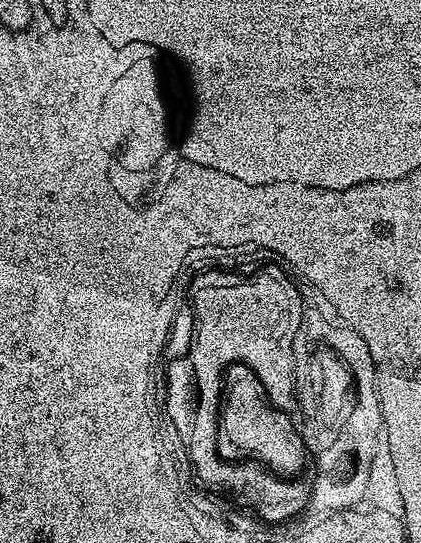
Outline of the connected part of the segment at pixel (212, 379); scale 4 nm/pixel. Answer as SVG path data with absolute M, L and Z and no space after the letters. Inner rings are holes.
M265 272L265 273L264 273L264 274L262 274L262 276L257 276L257 280L245 280L245 284L237 284L237 283L236 283L236 282L234 282L234 281L233 281L233 276L205 276L205 280L213 280L213 284L217 284L217 288L205 288L205 284L201 284L201 288L197 288L197 289L195 289L195 290L194 290L194 291L193 291L193 295L192 295L192 297L191 297L191 299L192 299L192 300L193 300L193 301L195 301L195 303L197 303L197 344L193 344L193 353L192 353L192 354L191 354L191 355L190 355L190 356L188 356L188 358L179 358L179 359L178 359L178 360L175 360L175 361L172 361L172 363L170 363L170 364L169 364L169 365L168 365L168 368L167 368L167 375L166 375L166 377L165 377L165 409L166 409L166 410L167 410L167 414L168 414L168 415L169 415L169 417L170 417L170 418L171 418L171 422L172 422L172 423L173 423L173 425L174 425L174 426L175 426L175 430L179 430L179 438L183 438L183 446L184 446L184 447L185 447L185 449L186 449L186 450L187 450L187 454L188 454L188 455L189 455L189 462L190 462L190 465L193 465L193 466L195 466L195 472L196 472L196 475L197 475L197 476L198 476L198 477L199 477L199 480L200 480L200 483L201 483L201 480L202 480L202 482L203 482L203 483L205 483L205 484L206 484L206 486L205 486L205 485L204 485L204 487L205 487L205 488L206 488L206 489L209 489L209 488L218 488L218 490L219 490L219 491L221 491L221 492L230 492L230 494L231 494L231 495L233 495L233 496L238 496L238 498L239 498L239 499L241 499L241 500L242 500L242 502L243 502L243 503L245 503L245 504L250 504L250 506L249 506L249 505L245 505L245 506L248 506L248 507L249 507L249 508L250 508L250 509L251 509L251 512L252 512L252 515L253 515L253 516L254 516L254 517L256 517L256 519L258 519L258 520L260 520L260 521L262 521L262 522L264 522L264 523L265 523L265 524L266 524L266 525L269 525L269 526L272 526L272 525L275 525L275 524L283 524L283 523L286 523L286 522L288 522L288 521L290 521L290 520L296 520L296 519L297 519L297 517L298 517L298 516L300 516L300 515L301 515L301 513L302 513L302 511L303 511L303 509L304 509L304 508L305 508L305 507L306 507L306 504L307 504L307 488L306 488L306 485L305 485L305 488L304 488L304 486L303 486L303 485L301 485L301 484L300 484L300 483L301 483L301 482L302 482L302 481L301 481L301 480L300 480L300 479L297 479L297 478L286 478L286 477L283 477L283 476L279 476L279 475L277 475L277 473L275 473L275 472L271 472L271 471L269 471L269 469L268 469L268 468L266 468L266 467L264 467L264 466L258 466L258 465L257 465L257 464L256 464L256 463L253 463L253 462L230 462L230 461L227 461L227 460L222 460L222 459L221 459L221 455L220 455L220 454L219 454L219 453L217 453L217 418L218 418L218 415L219 415L219 401L220 401L220 400L221 400L221 399L222 399L222 396L223 396L223 377L224 377L224 374L225 374L225 370L226 370L226 368L230 368L230 367L231 367L231 365L232 365L232 364L246 364L246 365L247 365L247 366L251 366L251 370L255 370L255 374L256 374L256 375L257 375L257 377L258 377L258 378L259 378L259 382L263 382L263 386L264 386L264 387L265 387L265 395L266 395L266 396L268 396L268 397L269 397L269 399L270 399L270 400L272 400L272 401L274 401L274 402L281 402L281 399L283 399L283 398L285 398L285 399L286 399L286 398L289 398L289 397L292 397L292 396L293 396L293 395L294 395L294 393L293 393L293 391L292 391L292 390L291 390L291 389L290 389L290 388L289 388L289 384L293 384L293 360L289 360L289 340L294 340L294 338L296 338L296 336L297 336L297 331L298 331L298 330L299 330L299 314L298 314L298 313L297 313L297 292L292 292L292 291L291 291L291 290L284 290L284 289L285 289L285 288L286 288L286 286L288 286L288 284L289 284L289 280L285 280L285 276L281 276L281 272ZM221 284L229 284L229 288L221 288ZM283 290L284 290L284 292L283 292ZM282 292L283 292L283 298L284 298L284 299L285 299L285 328L280 328L280 326L279 326L279 325L277 325L277 295L279 295L279 294L280 294L280 295L282 295Z

